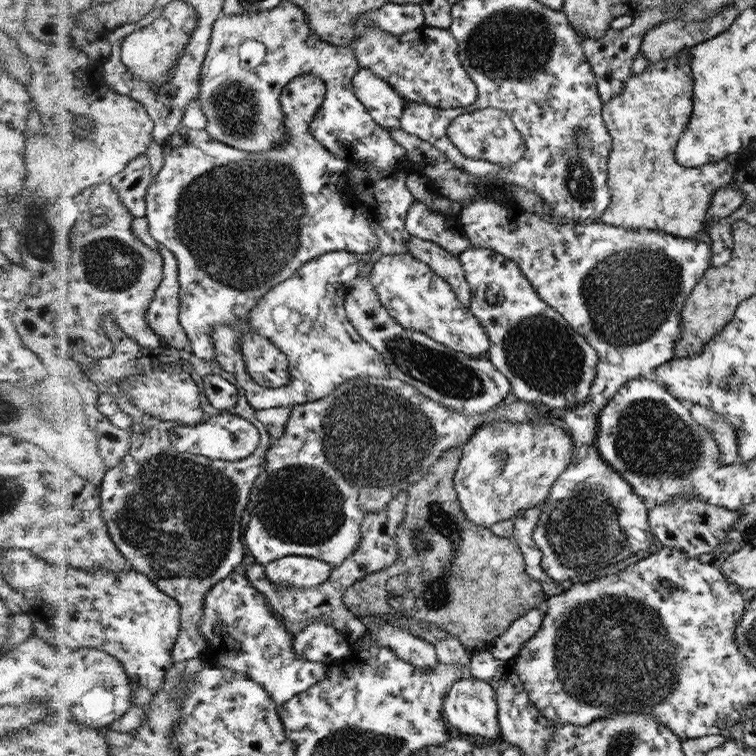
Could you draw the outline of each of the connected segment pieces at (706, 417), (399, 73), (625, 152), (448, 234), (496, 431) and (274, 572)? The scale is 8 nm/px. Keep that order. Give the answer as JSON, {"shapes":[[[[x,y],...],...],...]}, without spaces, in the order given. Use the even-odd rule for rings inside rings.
{"shapes":[[[[694,405],[690,412],[692,412],[695,420],[698,420],[711,432],[710,436],[717,444],[716,448],[718,448],[718,454],[721,456],[723,466],[738,461],[737,434],[732,424],[720,414],[714,413],[711,408],[705,406]]],[[[423,24],[413,33],[392,36],[381,28],[369,28],[352,40],[352,50],[361,68],[371,70],[388,81],[405,102],[428,104],[440,109],[458,109],[476,102],[477,84],[460,61],[458,41],[449,29]]],[[[690,47],[677,52],[677,58],[650,63],[636,77],[624,84],[621,94],[602,107],[605,124],[610,124],[610,136],[614,136],[614,152],[610,155],[610,186],[614,192],[614,204],[610,212],[603,212],[591,222],[603,222],[622,228],[663,230],[666,234],[681,236],[684,240],[697,238],[706,222],[711,200],[717,189],[734,180],[736,171],[728,159],[702,165],[697,170],[685,170],[677,164],[676,148],[683,132],[687,130],[693,111],[693,83],[691,60],[685,57]]],[[[416,199],[406,215],[405,229],[412,237],[435,242],[438,246],[450,252],[450,254],[458,257],[459,254],[469,250],[469,248],[473,246],[473,243],[462,225],[455,220],[452,214],[446,216],[438,211],[433,211],[424,201]]],[[[493,420],[481,426],[463,446],[460,466],[453,478],[461,508],[470,521],[481,527],[490,527],[502,520],[512,519],[518,511],[538,507],[549,498],[553,484],[570,466],[573,440],[562,428],[541,420],[539,424],[525,420]]],[[[287,556],[265,566],[267,576],[282,589],[308,589],[319,587],[334,572],[324,560],[308,556]]]]}

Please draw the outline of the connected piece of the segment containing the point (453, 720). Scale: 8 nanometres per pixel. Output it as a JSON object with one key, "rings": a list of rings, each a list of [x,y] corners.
{"rings":[[[460,678],[449,688],[449,694],[445,700],[446,720],[455,731],[469,736],[482,736],[486,740],[498,738],[500,728],[498,728],[499,706],[496,706],[496,689],[493,685],[477,678]]]}

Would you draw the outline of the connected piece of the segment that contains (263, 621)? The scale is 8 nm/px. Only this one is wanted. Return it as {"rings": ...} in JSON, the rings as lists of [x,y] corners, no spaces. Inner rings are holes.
{"rings":[[[234,571],[226,580],[214,586],[206,597],[205,617],[201,620],[203,635],[207,636],[209,645],[203,661],[209,660],[212,664],[219,664],[224,668],[231,668],[236,672],[245,672],[249,679],[264,685],[272,698],[280,705],[289,703],[296,695],[306,692],[313,684],[327,677],[333,660],[327,662],[312,662],[295,651],[295,638],[290,635],[286,621],[270,610],[269,596],[253,585],[249,576]]]}

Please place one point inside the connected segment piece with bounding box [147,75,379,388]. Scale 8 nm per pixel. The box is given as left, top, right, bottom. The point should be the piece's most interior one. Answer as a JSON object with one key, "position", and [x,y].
{"position":[240,223]}

